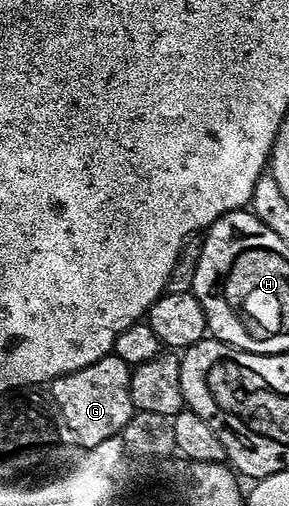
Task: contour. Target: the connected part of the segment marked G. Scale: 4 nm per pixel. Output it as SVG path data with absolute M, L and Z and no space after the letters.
M111 353L86 368L78 368L78 372L56 378L50 384L50 398L64 421L64 427L85 451L119 434L132 419L134 407L130 400L131 375L132 371L126 363Z

